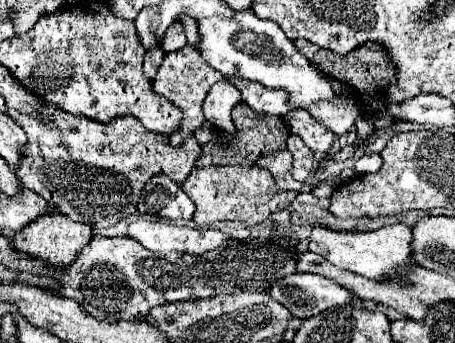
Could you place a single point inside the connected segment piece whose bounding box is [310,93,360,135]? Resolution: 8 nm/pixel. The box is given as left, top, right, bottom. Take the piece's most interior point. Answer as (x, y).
(339, 116)

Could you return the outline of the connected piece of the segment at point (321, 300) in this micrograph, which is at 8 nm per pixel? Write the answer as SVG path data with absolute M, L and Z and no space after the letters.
M292 273L292 277L282 277L266 291L298 319L308 319L352 301L352 295L336 281L314 273Z

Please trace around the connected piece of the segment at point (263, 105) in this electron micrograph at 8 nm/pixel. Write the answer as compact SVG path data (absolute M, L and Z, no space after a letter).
M230 79L230 81L242 93L242 101L248 103L258 113L284 117L290 111L288 101L286 101L288 95L284 91L270 91L270 89L266 89L266 87L258 85L258 83L244 81L244 79Z

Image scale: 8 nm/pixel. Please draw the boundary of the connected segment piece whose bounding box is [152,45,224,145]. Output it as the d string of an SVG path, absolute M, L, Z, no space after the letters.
M186 45L180 51L172 51L172 53L164 53L164 61L158 69L158 75L154 79L154 91L164 95L168 101L172 101L176 107L182 109L182 127L172 133L168 139L172 145L180 145L184 139L192 137L196 129L200 129L204 125L204 113L202 113L202 103L206 99L208 89L216 83L224 79L224 75L220 73L210 73L210 65L200 57L200 51L192 45Z

